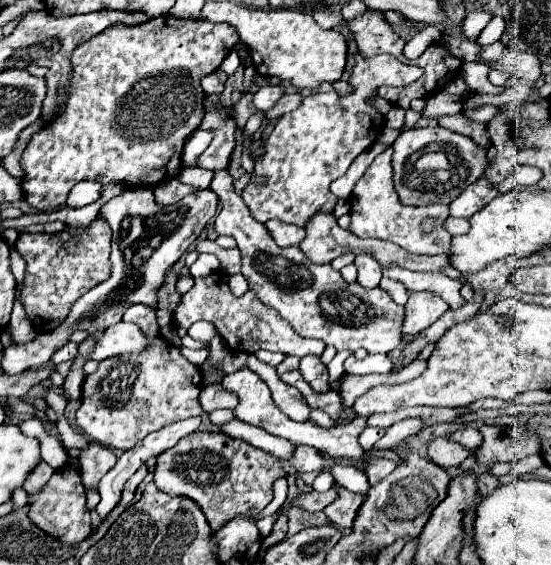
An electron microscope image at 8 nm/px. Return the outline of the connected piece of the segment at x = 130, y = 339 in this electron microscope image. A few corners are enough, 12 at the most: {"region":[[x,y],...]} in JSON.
{"region":[[129,323],[107,327],[89,359],[103,361],[147,347],[141,331]]}

